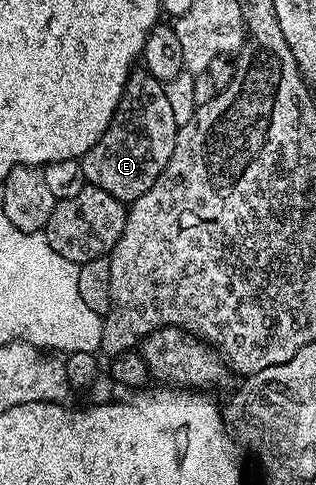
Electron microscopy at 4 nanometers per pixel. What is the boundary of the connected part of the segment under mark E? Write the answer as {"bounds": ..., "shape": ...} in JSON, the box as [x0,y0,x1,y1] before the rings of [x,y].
{"bounds":[80,71,179,202],"shape":[[[131,71],[112,122],[96,146],[92,146],[80,157],[86,183],[110,192],[112,198],[123,202],[140,198],[140,194],[154,185],[164,166],[168,166],[176,146],[179,127],[176,118],[172,118],[172,105],[168,102],[165,83],[157,80],[151,72]]]}

